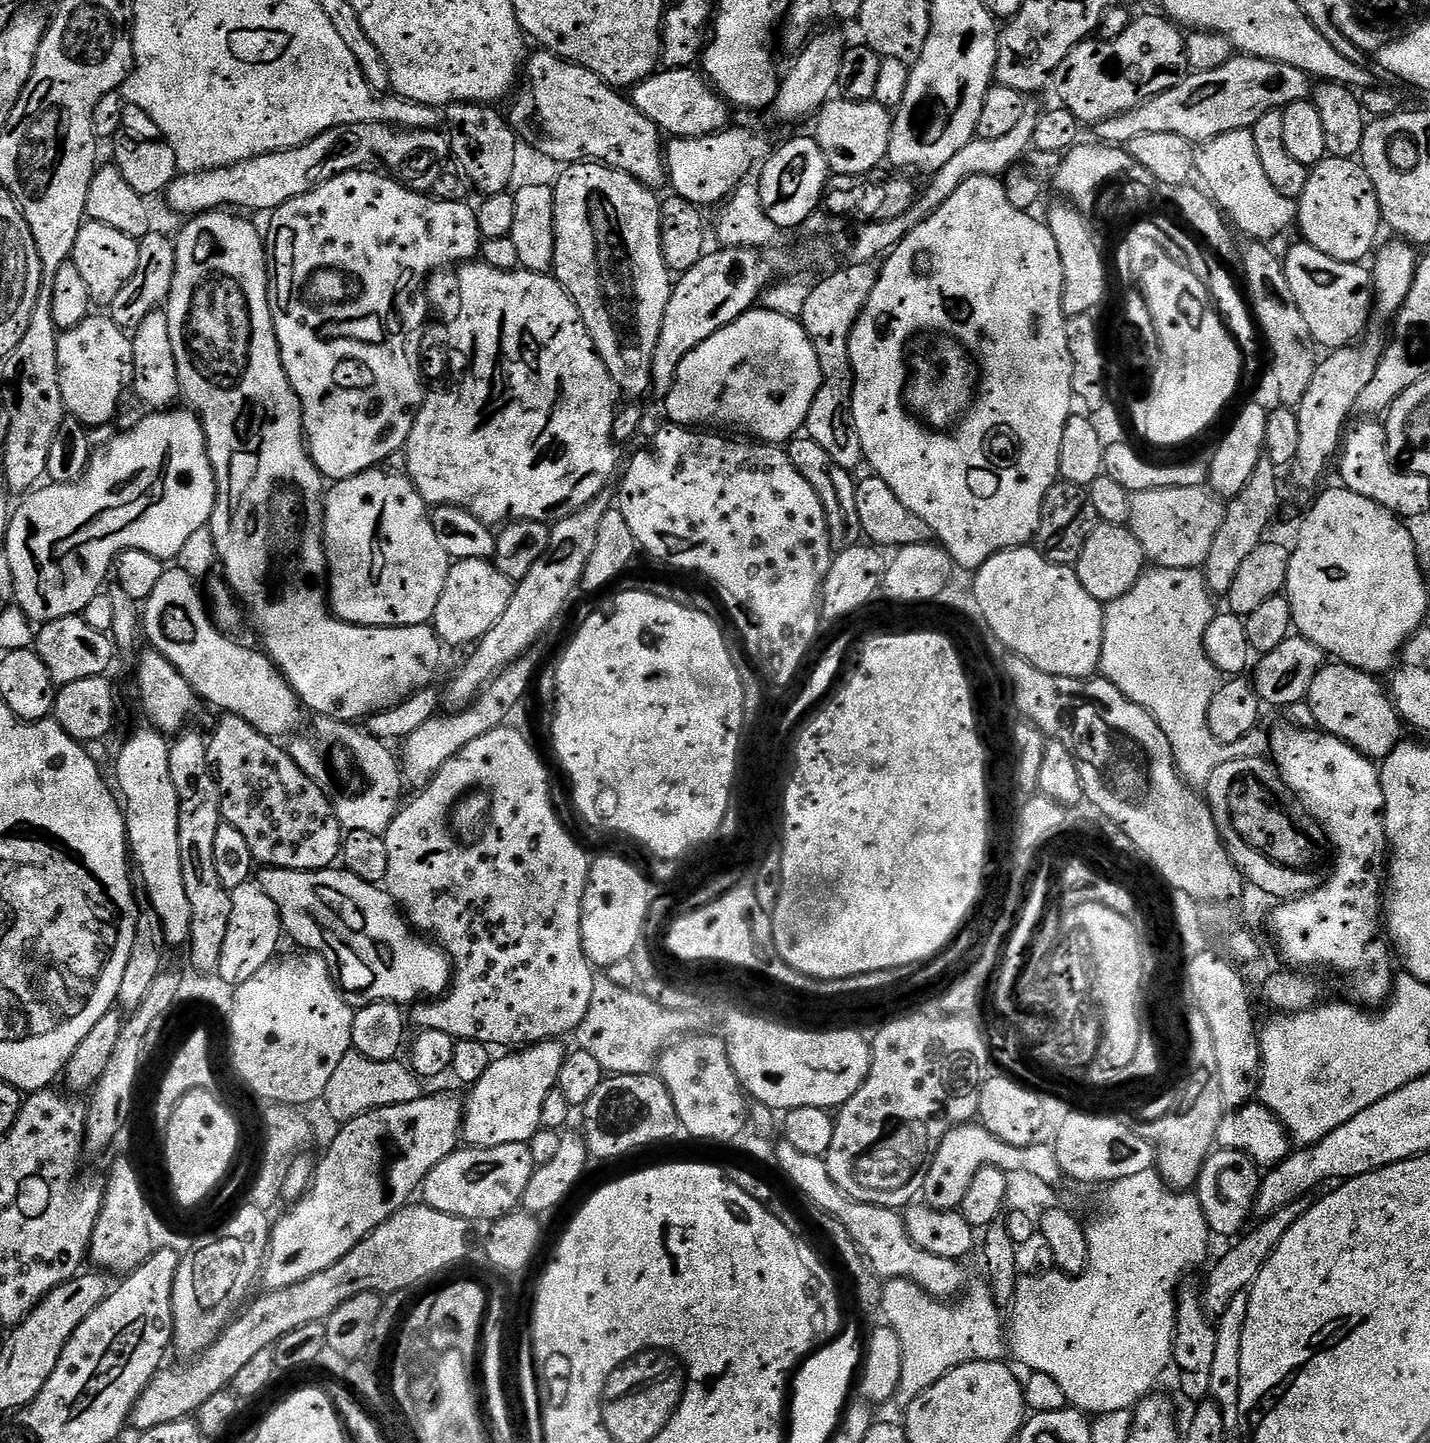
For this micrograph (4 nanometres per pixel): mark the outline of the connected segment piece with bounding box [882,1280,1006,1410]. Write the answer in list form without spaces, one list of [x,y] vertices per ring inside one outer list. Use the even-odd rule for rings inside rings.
[[[890,1280],[884,1285],[882,1294],[882,1316],[885,1316],[887,1327],[898,1334],[898,1342],[902,1342],[902,1378],[898,1378],[898,1390],[892,1395],[891,1407],[903,1410],[918,1398],[934,1382],[938,1382],[950,1370],[975,1360],[1004,1360],[1004,1324],[1000,1321],[1001,1309],[987,1287],[967,1289],[963,1298],[948,1303],[935,1299],[923,1292],[913,1280]]]

